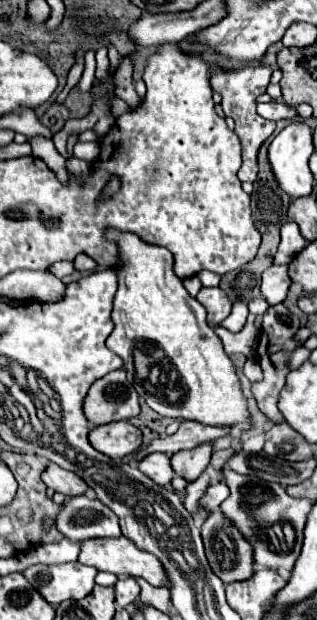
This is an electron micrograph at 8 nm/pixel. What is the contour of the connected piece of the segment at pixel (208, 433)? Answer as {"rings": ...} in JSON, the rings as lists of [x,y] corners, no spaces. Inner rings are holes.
{"rings":[[[184,421],[180,425],[180,429],[170,435],[170,437],[158,437],[150,443],[148,449],[140,449],[136,451],[136,459],[142,459],[148,453],[154,451],[162,451],[162,453],[176,453],[182,449],[192,449],[200,443],[212,443],[218,437],[230,435],[232,429],[220,429],[220,427],[212,427],[212,425],[200,425],[198,421]]]}

